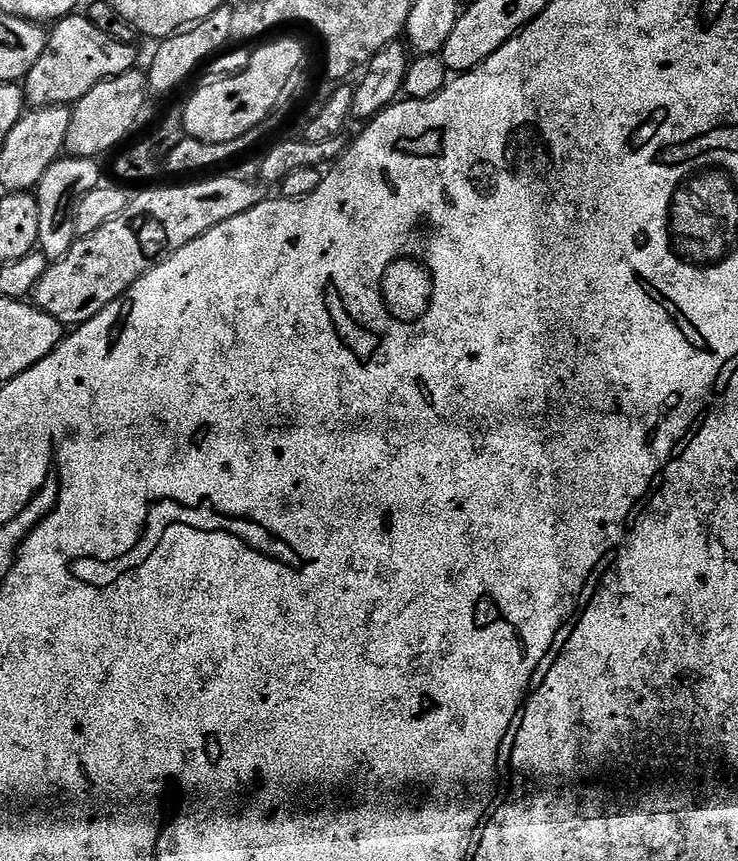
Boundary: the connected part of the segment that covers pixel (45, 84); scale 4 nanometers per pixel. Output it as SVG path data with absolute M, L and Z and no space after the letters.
M87 15L65 16L64 19L55 21L51 25L48 32L48 45L46 50L42 50L42 58L34 62L30 74L22 81L24 99L32 108L45 108L59 104L73 106L103 80L113 79L135 69L138 64L136 50L138 50L136 44L117 42L115 38L110 38L110 34L102 34L102 30L98 30L98 26L94 26L94 22L90 22Z

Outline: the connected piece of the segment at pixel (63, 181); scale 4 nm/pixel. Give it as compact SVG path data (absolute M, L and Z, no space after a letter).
M65 155L48 167L38 182L34 195L38 202L38 248L50 262L60 260L76 243L76 203L90 190L101 187L100 168L93 158Z

